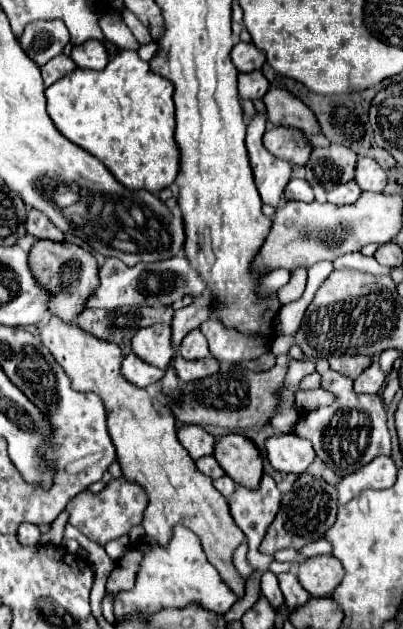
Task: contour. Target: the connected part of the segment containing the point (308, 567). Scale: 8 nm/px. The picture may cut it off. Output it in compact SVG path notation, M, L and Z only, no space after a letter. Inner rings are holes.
M313 556L299 564L299 582L315 598L327 598L343 580L343 566L335 556Z

